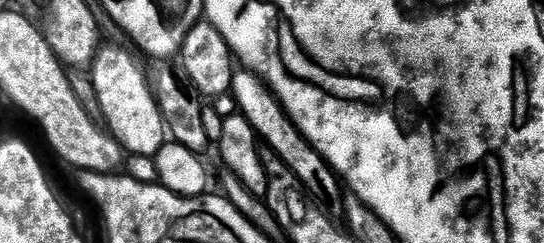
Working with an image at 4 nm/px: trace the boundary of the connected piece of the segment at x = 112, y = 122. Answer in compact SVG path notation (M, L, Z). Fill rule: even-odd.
M103 47L94 57L94 92L98 95L98 104L102 107L102 116L106 119L105 127L111 136L122 145L131 157L155 157L162 145L167 143L166 124L154 98L151 81L146 80L140 65L134 61L130 52L122 48Z

